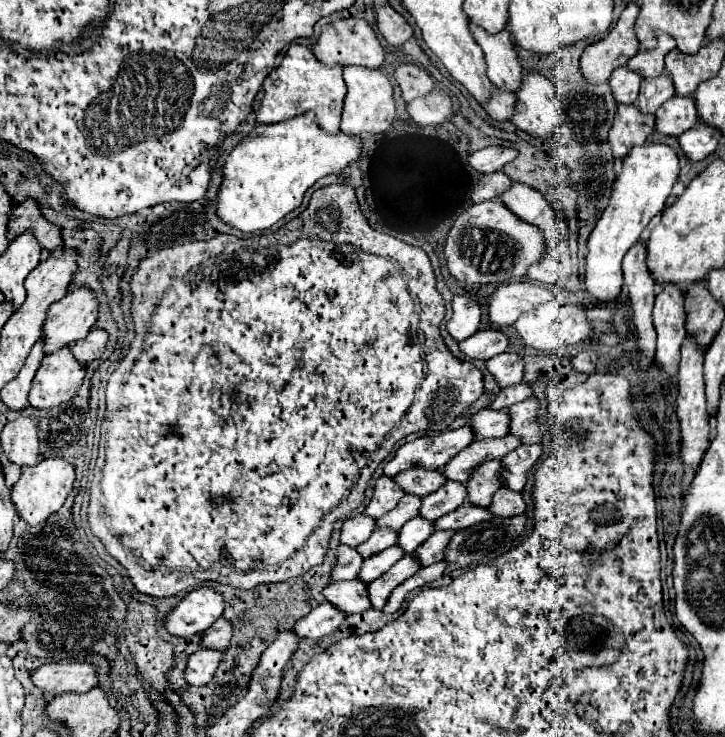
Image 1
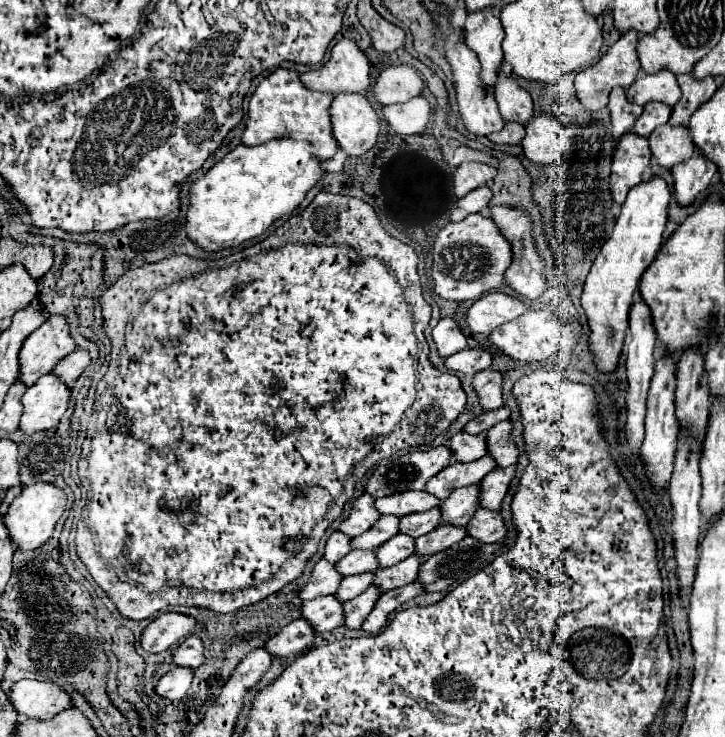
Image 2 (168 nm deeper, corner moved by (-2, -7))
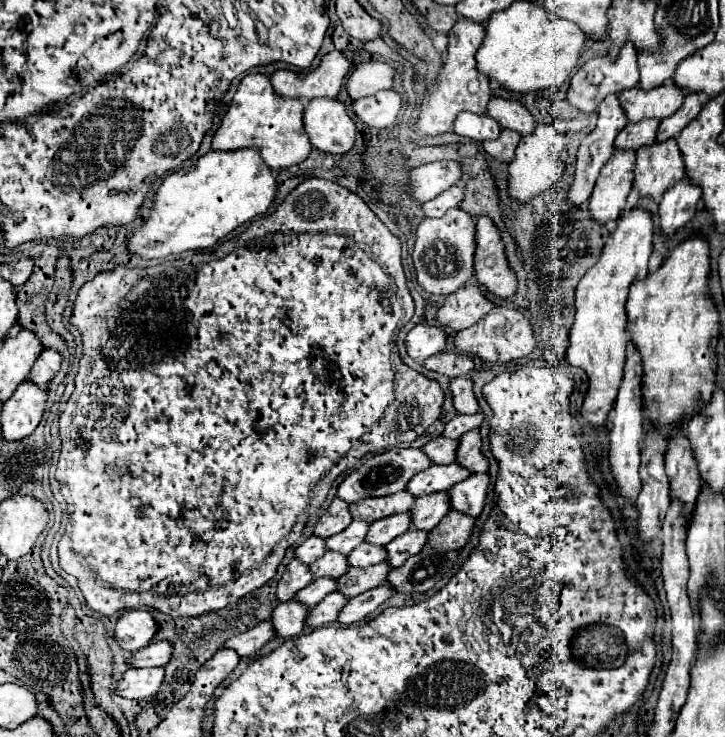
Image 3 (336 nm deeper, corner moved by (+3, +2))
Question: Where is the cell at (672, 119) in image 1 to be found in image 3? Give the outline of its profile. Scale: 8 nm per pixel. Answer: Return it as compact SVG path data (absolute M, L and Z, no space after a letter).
M665 141L665 145L637 153L633 187L639 189L641 197L659 203L665 191L681 179L685 179L685 165L681 165L681 153L677 153L675 141Z

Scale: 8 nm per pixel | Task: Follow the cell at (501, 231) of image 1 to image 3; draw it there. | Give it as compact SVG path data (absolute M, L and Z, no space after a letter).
M449 209L443 217L423 219L413 245L413 267L417 283L431 295L449 295L465 285L473 275L473 217L461 209Z

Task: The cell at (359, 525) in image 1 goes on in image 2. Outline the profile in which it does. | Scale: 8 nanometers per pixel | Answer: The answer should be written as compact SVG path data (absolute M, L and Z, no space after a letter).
M332 532L332 536L328 538L328 542L326 542L326 548L324 548L324 556L322 558L326 558L328 562L340 562L350 550L352 550L352 546L350 546L350 536L348 534L342 534L342 532Z

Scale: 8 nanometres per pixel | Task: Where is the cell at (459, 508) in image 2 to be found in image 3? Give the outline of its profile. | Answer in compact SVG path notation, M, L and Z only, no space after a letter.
M431 493L415 499L409 517L415 529L431 531L447 513L449 513L449 501L445 501L445 493L435 493L435 495Z

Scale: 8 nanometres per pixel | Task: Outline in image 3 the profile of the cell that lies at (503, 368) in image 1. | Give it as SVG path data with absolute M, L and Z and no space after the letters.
M457 377L449 383L449 391L453 397L453 407L459 415L473 415L479 411L477 399L473 395L473 383L467 377Z

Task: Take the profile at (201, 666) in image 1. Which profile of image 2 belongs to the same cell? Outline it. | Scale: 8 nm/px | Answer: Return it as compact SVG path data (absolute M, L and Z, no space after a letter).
M174 666L170 672L166 672L158 680L156 692L164 698L170 698L170 700L184 700L188 696L192 680L194 680L194 670L192 668Z

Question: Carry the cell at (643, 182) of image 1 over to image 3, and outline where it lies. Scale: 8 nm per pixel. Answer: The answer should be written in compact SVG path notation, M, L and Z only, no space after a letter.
M643 209L625 211L619 221L615 233L609 235L601 259L585 273L585 277L577 285L575 293L575 323L569 331L569 347L567 347L567 363L573 367L581 367L587 373L587 395L581 407L581 415L589 421L593 429L601 429L607 425L609 411L617 399L617 391L623 379L625 365L625 301L629 295L629 287L635 279L645 279L647 261L651 255L653 243L653 219Z

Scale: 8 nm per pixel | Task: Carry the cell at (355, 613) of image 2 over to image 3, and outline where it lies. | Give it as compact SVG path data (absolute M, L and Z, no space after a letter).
M337 591L329 593L321 603L317 603L315 607L309 609L305 625L311 627L311 629L315 629L315 627L323 627L327 623L337 621L337 613L341 611L341 607L345 603L347 601L345 601L345 597L341 597L341 593L337 593Z

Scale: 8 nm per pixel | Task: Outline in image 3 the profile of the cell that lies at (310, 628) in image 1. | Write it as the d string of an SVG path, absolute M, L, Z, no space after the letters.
M263 621L261 625L255 625L253 629L227 639L223 643L223 649L233 649L239 657L251 657L273 637L275 637L273 635L273 625L269 621Z

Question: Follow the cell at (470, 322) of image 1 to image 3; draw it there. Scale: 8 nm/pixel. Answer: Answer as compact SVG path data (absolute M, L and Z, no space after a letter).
M417 325L405 337L407 353L409 353L409 357L423 361L431 355L441 353L445 349L445 339L447 339L447 335L443 329L429 327L429 325Z

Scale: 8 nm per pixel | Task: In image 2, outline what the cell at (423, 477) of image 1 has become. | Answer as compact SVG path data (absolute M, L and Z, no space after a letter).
M408 490L376 500L380 514L398 514L398 516L430 510L438 506L438 502L440 500L434 494L428 494L426 490Z

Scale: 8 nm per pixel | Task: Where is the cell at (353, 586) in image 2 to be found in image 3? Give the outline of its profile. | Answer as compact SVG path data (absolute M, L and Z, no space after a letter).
M315 579L311 581L305 589L297 591L297 595L293 597L295 601L303 603L305 607L313 607L317 605L325 595L329 595L331 591L337 589L337 579Z

